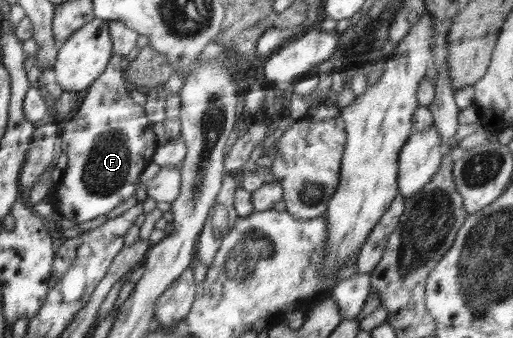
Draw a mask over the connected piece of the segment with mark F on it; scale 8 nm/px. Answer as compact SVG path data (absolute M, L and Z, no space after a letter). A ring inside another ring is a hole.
M112 54L104 72L88 87L86 97L75 116L60 123L58 150L68 157L68 167L63 172L61 180L52 187L47 201L52 204L54 211L72 222L86 222L106 215L126 198L134 196L139 188L142 172L146 166L153 163L154 154L158 149L153 125L148 122L144 108L133 102L130 92L124 86L128 65L126 56Z

